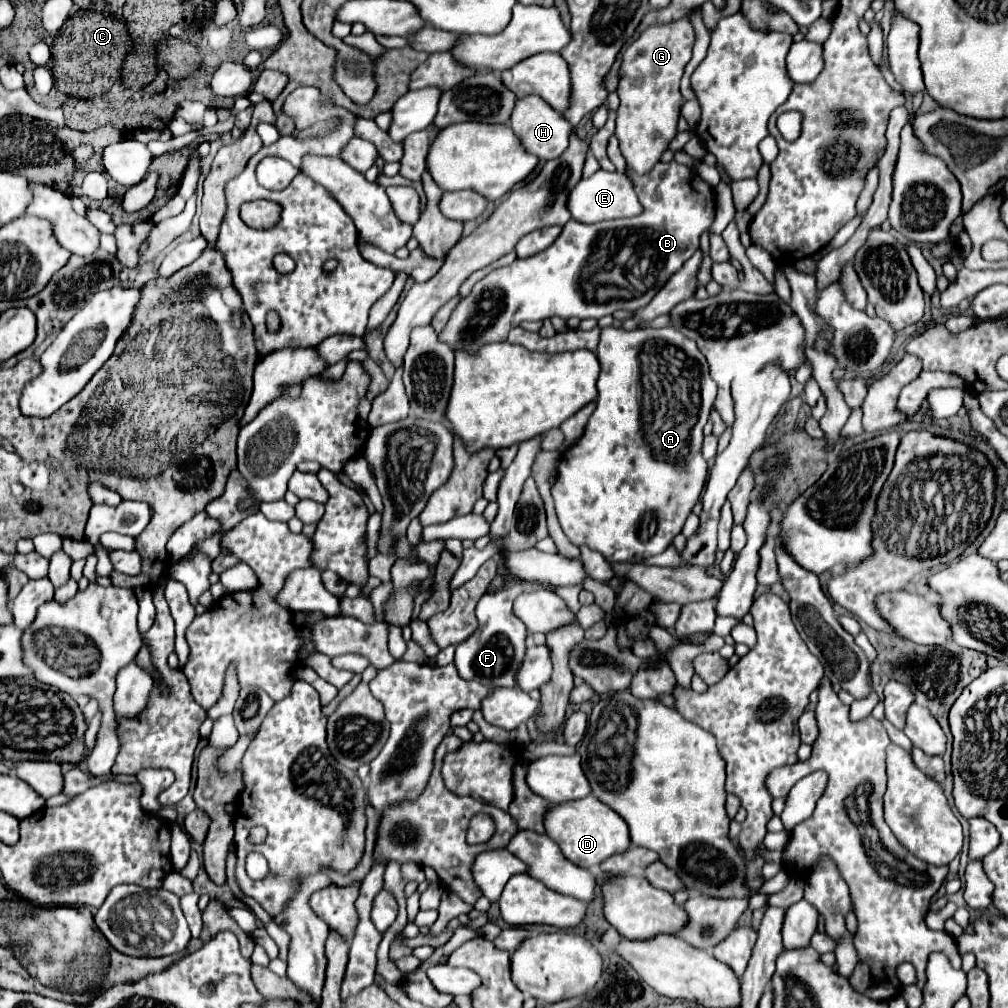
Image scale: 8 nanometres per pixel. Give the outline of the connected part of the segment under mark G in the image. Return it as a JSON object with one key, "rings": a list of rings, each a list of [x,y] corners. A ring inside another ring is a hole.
{"rings":[[[689,13],[679,21],[655,23],[647,27],[639,35],[639,39],[633,41],[623,53],[617,85],[621,105],[617,109],[615,135],[619,139],[627,167],[637,173],[649,171],[677,133],[679,107],[683,103],[683,97],[679,93],[679,81],[683,77],[685,65],[691,59],[693,43],[695,29]]]}

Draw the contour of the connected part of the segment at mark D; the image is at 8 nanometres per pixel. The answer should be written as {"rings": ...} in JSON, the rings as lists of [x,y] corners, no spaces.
{"rings":[[[587,795],[577,801],[551,805],[543,815],[543,825],[545,825],[545,833],[561,847],[561,853],[571,863],[583,869],[599,865],[615,851],[625,851],[631,843],[627,823],[621,817],[617,817],[617,813],[611,807],[605,807],[593,795]]]}

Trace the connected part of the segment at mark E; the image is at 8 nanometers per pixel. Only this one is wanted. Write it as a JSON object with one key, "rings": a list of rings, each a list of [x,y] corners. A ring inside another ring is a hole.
{"rings":[[[599,169],[587,179],[581,179],[569,193],[569,203],[567,209],[571,213],[571,219],[579,223],[599,223],[607,219],[617,219],[617,217],[633,217],[641,213],[641,203],[637,199],[637,193],[633,191],[633,185],[629,183],[627,175],[621,173],[609,173]]]}

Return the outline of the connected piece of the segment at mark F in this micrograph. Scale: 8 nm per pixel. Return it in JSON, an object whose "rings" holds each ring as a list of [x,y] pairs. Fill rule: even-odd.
{"rings":[[[521,583],[521,585],[511,585],[511,587],[495,591],[495,593],[485,593],[479,599],[477,609],[475,609],[479,627],[471,637],[467,637],[463,643],[459,643],[457,651],[455,651],[455,665],[463,679],[479,681],[485,687],[515,687],[517,673],[523,665],[525,651],[527,651],[527,643],[525,643],[527,629],[513,615],[511,603],[521,591],[531,591],[531,589],[543,589],[543,587]]]}

